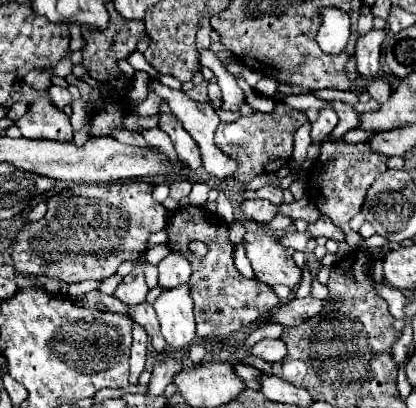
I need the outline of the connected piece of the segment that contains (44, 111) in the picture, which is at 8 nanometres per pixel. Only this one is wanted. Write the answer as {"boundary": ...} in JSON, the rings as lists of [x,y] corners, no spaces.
{"boundary":[[[50,97],[34,101],[28,113],[16,121],[18,129],[26,139],[52,139],[52,141],[72,141],[70,117],[52,105]]]}

